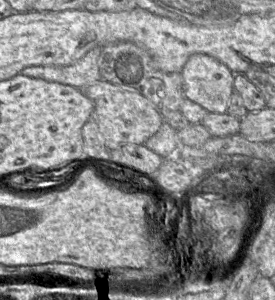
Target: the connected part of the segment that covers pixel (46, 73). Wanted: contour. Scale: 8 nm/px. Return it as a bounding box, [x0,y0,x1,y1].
[20,47,102,89]

